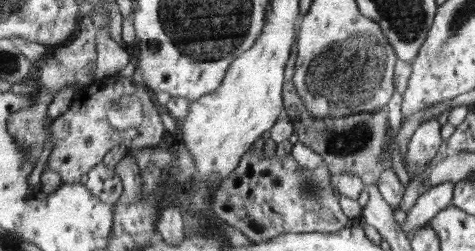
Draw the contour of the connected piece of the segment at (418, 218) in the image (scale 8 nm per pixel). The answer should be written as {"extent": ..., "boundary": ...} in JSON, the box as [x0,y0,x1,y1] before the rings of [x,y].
{"extent":[400,181,454,235],"boundary":[[[446,181],[419,193],[413,206],[406,213],[405,222],[400,225],[401,231],[407,235],[426,225],[428,221],[437,215],[438,211],[451,205],[454,183]]]}

